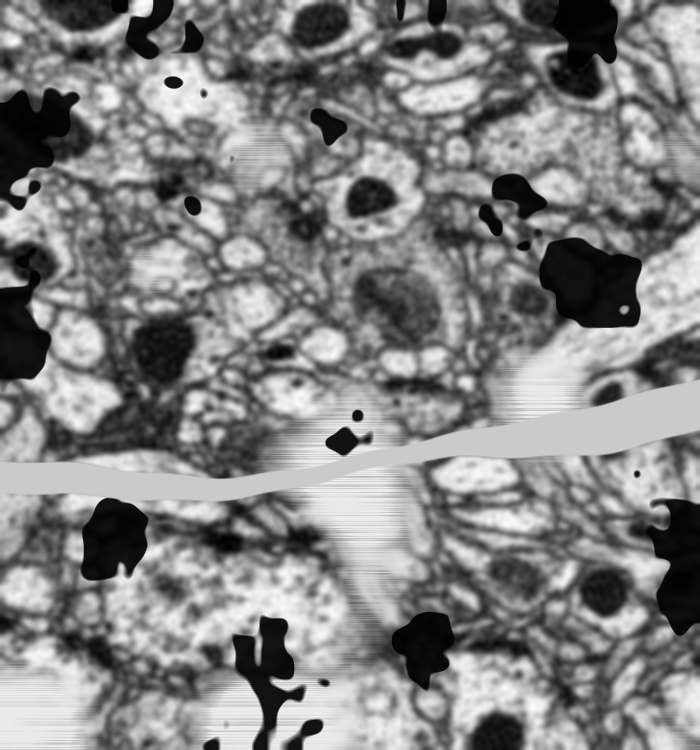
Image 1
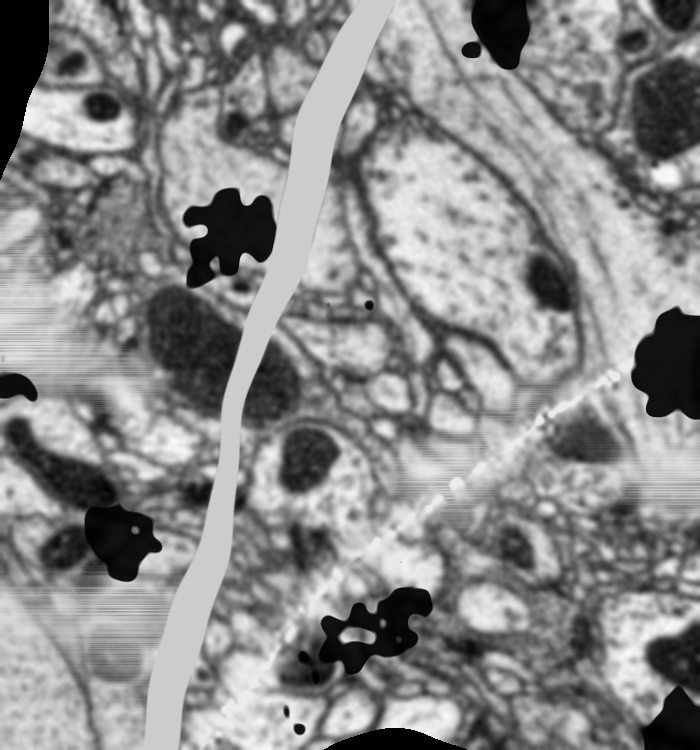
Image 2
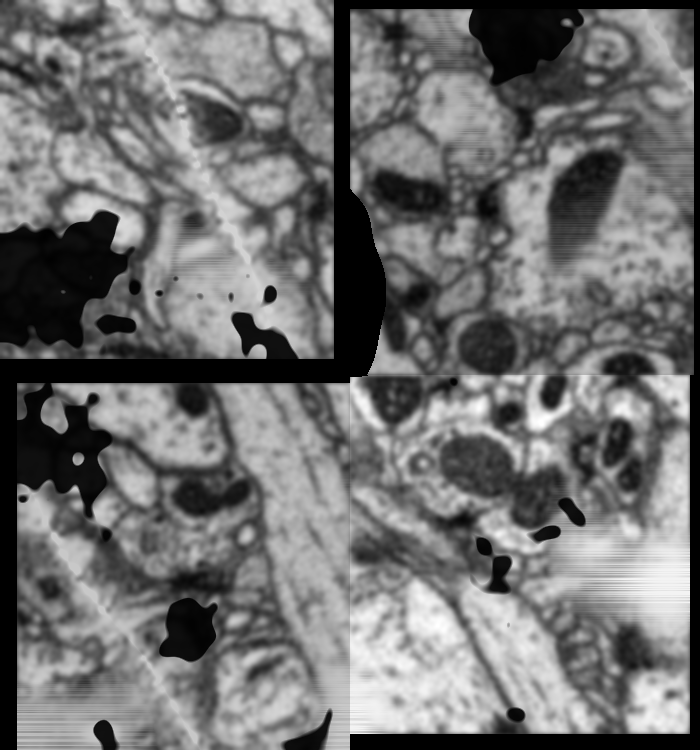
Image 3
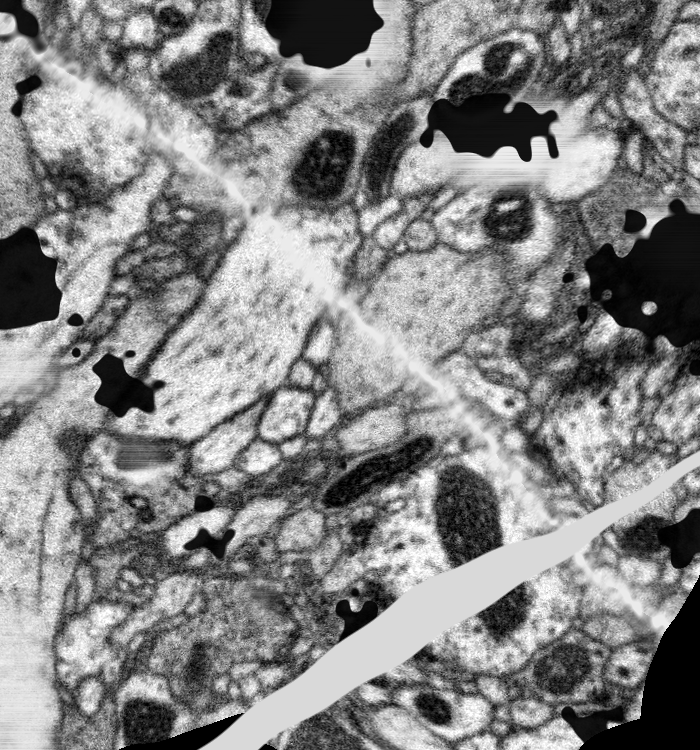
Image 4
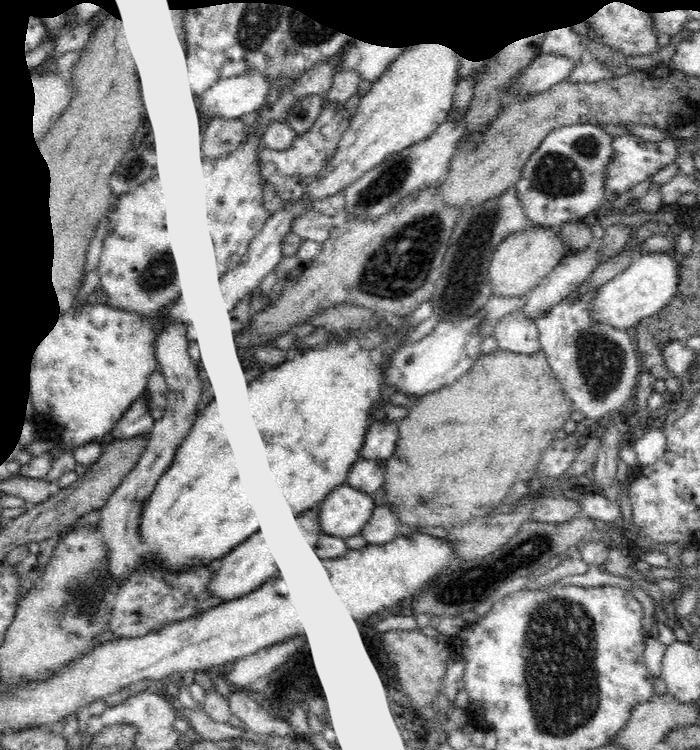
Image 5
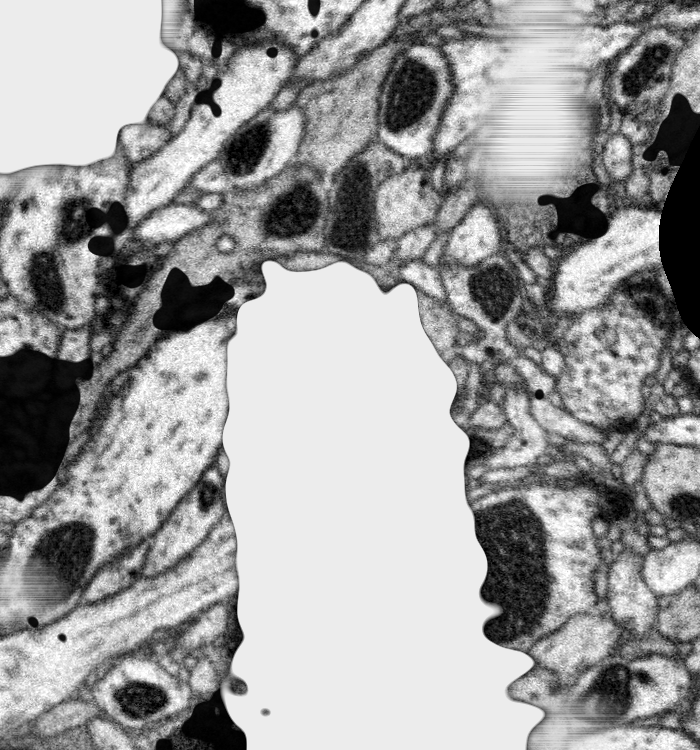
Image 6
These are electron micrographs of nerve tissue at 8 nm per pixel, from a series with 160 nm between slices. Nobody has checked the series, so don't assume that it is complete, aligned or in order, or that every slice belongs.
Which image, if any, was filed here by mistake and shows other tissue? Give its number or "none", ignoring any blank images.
1

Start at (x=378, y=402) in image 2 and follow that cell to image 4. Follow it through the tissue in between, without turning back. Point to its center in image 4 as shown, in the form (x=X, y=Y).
(x=324, y=414)

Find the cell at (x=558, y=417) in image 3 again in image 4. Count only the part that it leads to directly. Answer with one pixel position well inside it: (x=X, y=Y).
(x=139, y=30)

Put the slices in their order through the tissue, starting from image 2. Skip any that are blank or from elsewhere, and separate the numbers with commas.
2, 3, 4, 5, 6

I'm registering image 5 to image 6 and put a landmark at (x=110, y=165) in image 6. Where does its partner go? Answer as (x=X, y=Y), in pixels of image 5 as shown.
(x=242, y=207)

